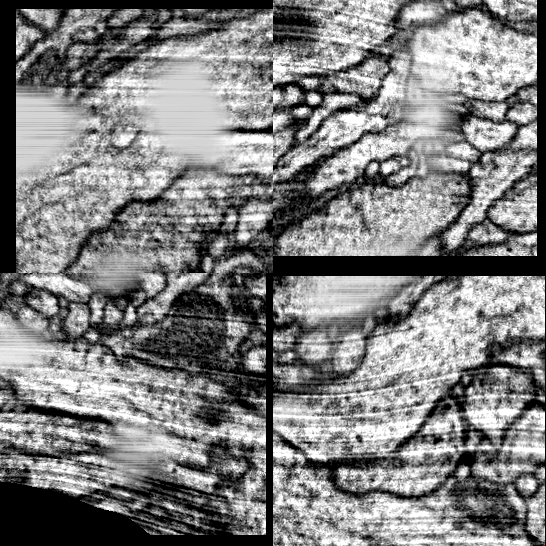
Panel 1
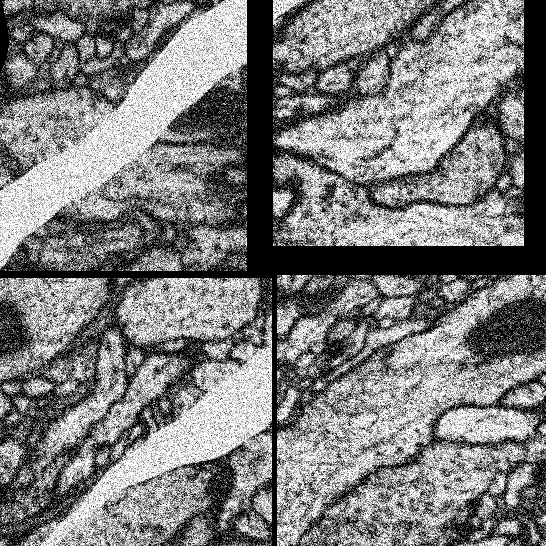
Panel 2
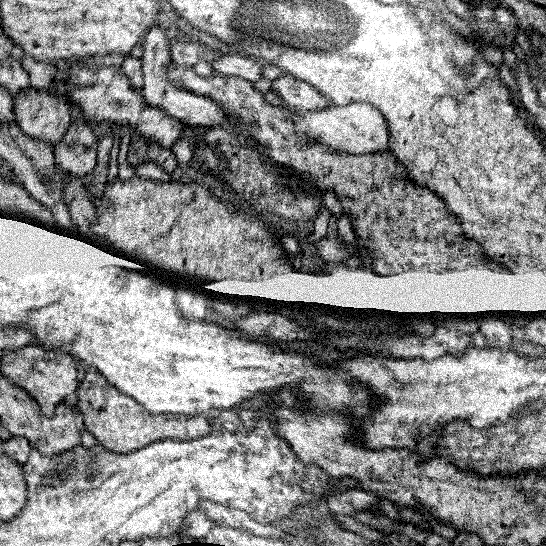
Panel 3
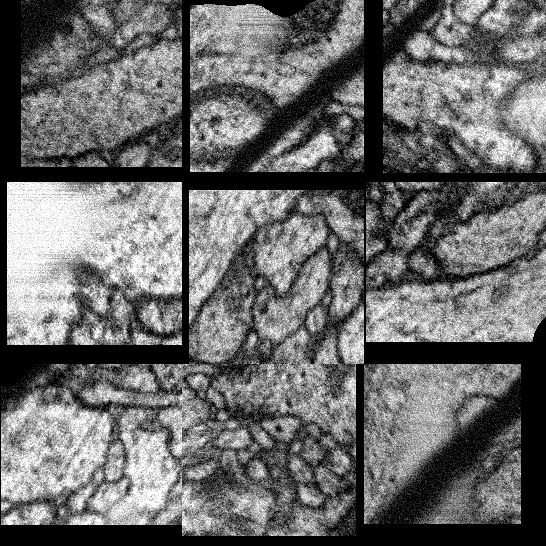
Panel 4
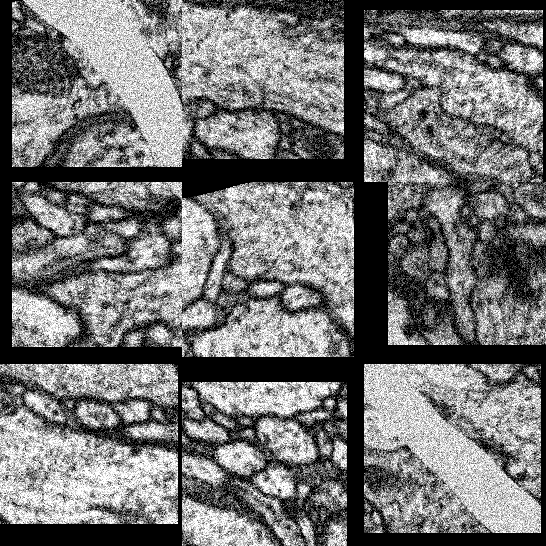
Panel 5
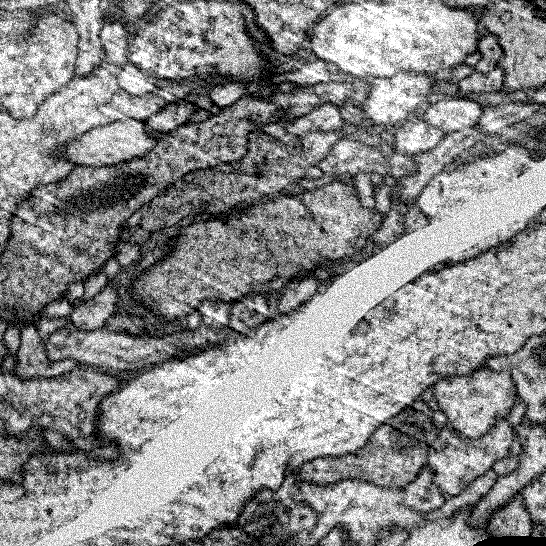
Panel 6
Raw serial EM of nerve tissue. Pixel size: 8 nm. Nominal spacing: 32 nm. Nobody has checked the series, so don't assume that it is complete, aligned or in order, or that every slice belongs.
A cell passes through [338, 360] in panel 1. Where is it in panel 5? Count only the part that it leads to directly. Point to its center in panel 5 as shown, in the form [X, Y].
[39, 403]

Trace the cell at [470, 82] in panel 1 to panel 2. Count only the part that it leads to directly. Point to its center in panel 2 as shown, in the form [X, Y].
[200, 294]

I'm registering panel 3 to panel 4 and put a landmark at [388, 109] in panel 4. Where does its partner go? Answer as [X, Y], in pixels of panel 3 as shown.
[497, 411]

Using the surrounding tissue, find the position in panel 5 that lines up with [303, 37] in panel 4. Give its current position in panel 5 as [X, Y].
[37, 85]

